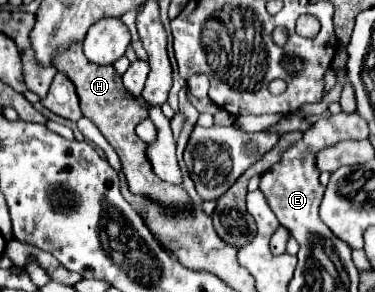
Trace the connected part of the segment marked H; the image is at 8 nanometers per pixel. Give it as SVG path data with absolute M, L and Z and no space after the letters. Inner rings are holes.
M81 42L71 44L65 52L61 52L61 56L53 60L53 66L57 68L57 72L61 70L75 84L83 116L93 120L95 126L101 130L101 134L107 138L107 142L115 148L123 164L123 174L127 176L131 192L145 194L163 206L177 206L177 208L189 206L191 200L183 188L177 188L175 184L165 184L163 180L157 180L157 176L153 174L153 168L147 160L147 144L135 134L135 126L147 118L147 104L145 100L135 98L129 92L125 92L121 76L115 72L115 68L89 62L83 54Z

